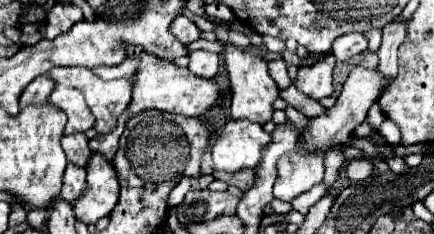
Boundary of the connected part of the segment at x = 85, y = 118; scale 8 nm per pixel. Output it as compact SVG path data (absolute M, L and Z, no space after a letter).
M55 86L55 90L49 96L49 102L67 114L69 120L67 120L67 126L65 126L65 134L85 132L95 122L93 114L87 110L85 98L83 98L83 94L79 94L79 90Z

